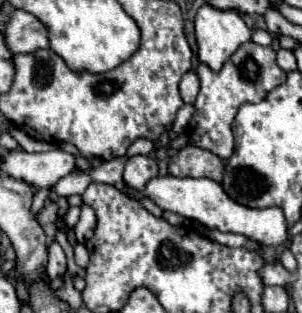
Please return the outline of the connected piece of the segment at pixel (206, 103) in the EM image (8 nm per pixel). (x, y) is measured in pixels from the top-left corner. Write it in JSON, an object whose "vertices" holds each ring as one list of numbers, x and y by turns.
{"vertices":[[247,42,239,46,239,50,223,64,219,72,211,72,205,64,199,64,195,74,199,76,201,90,195,100,195,112,189,120,187,136,189,140,209,152,215,152,221,160,229,160,235,142,233,142,233,120,237,116,239,106,261,102,269,90,285,82,285,72,275,62,275,50,271,46,259,46,255,42]]}

